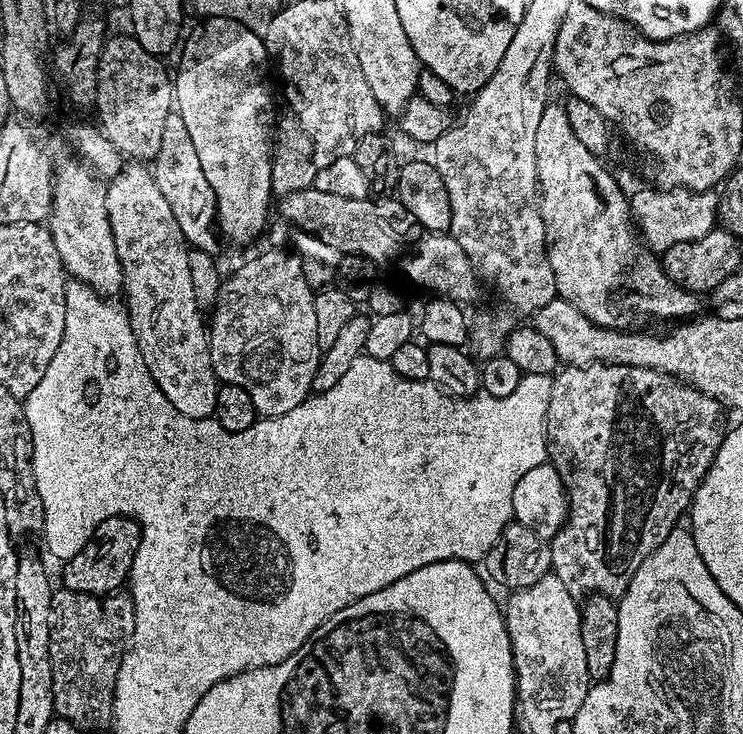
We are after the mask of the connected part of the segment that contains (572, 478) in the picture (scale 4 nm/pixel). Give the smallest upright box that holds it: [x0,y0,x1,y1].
[546,364,726,598]

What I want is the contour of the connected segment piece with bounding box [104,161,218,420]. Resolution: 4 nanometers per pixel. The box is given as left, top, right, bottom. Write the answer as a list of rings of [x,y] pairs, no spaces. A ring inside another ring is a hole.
[[[123,163],[119,174],[107,181],[104,193],[118,262],[124,271],[122,300],[138,350],[142,350],[142,362],[178,414],[207,420],[216,411],[218,381],[210,362],[206,320],[200,317],[202,309],[196,305],[194,282],[190,282],[190,245],[145,163]]]

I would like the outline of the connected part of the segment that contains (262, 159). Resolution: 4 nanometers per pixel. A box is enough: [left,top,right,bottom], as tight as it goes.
[174,16,274,244]

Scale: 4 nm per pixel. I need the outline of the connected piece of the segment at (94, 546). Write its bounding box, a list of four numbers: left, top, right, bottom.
[63,516,140,596]

